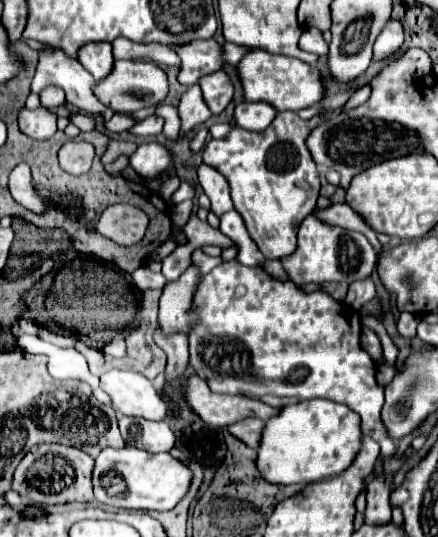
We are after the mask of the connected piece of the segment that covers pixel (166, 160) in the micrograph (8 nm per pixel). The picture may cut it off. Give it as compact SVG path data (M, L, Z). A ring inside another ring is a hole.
M141 144L131 156L131 168L143 176L153 178L153 172L163 172L173 164L171 152L161 144Z

